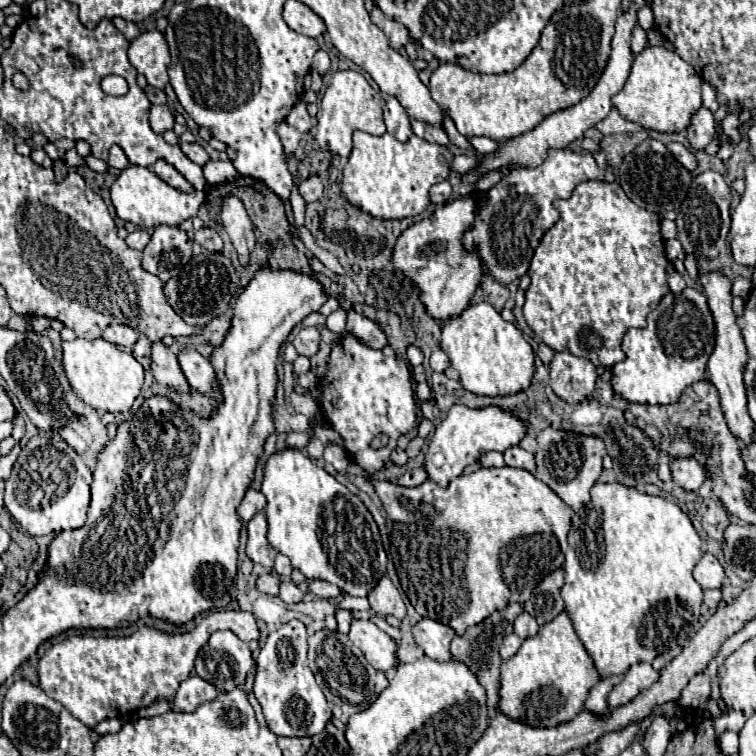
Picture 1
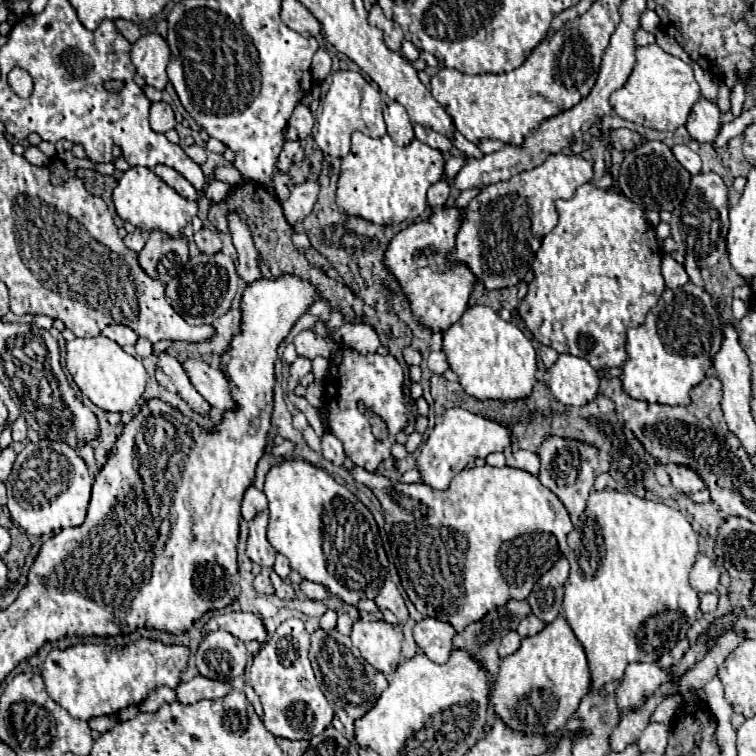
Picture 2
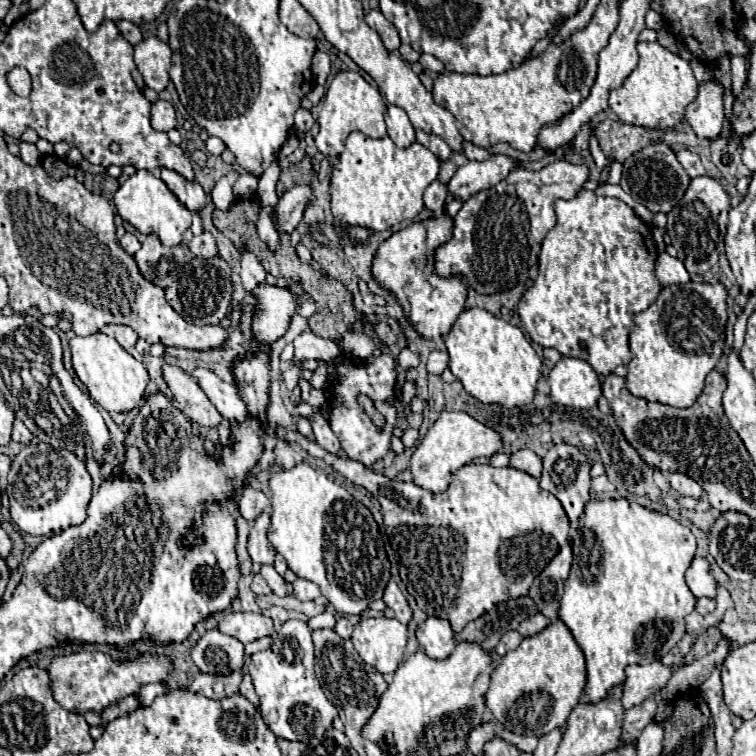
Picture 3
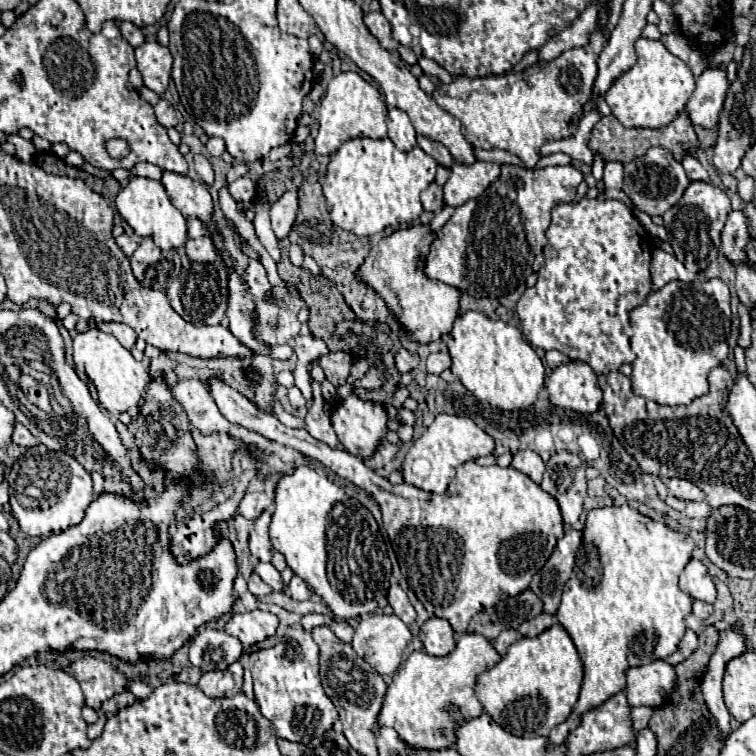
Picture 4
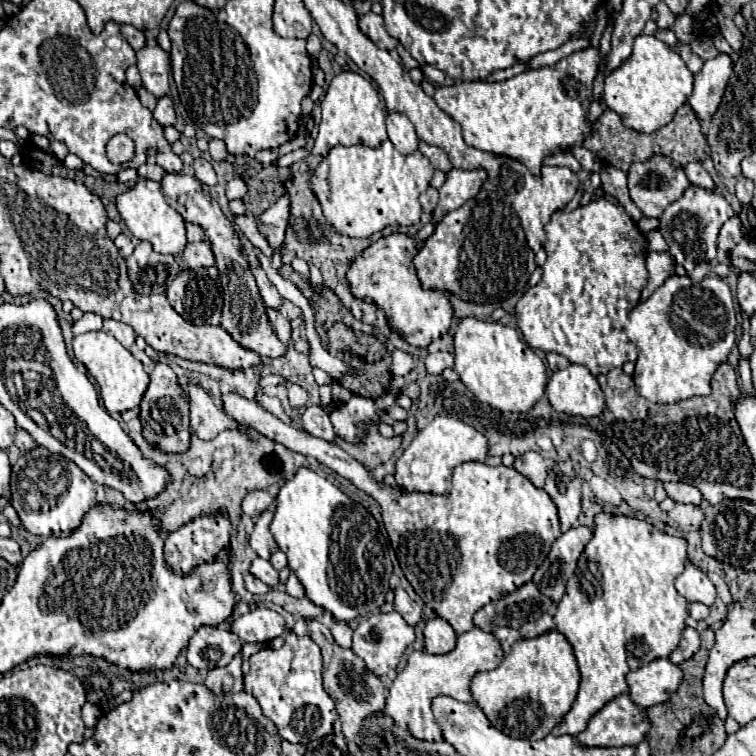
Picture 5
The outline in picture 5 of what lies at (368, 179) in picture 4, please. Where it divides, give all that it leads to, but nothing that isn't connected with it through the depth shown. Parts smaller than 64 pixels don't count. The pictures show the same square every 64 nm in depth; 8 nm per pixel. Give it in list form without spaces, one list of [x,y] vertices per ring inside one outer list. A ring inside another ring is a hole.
[[[390,140],[376,148],[364,144],[334,146],[314,170],[312,188],[326,220],[340,234],[368,238],[382,232],[384,226],[416,224],[422,216],[418,198],[430,186],[432,174],[432,162],[420,150],[404,156],[396,152]]]

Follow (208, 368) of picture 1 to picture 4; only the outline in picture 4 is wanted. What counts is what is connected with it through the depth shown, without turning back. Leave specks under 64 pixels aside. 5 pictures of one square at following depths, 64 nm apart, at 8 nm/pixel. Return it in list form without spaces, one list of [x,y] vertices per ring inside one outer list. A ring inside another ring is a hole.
[[[218,378],[208,380],[210,396],[214,398],[220,414],[232,422],[240,424],[248,430],[254,430],[278,444],[290,446],[304,456],[310,456],[330,470],[334,470],[340,478],[350,480],[352,484],[360,486],[380,504],[384,528],[396,552],[400,572],[408,580],[408,586],[414,590],[416,598],[424,604],[428,614],[444,618],[450,622],[456,634],[464,634],[472,616],[476,616],[484,608],[492,608],[504,596],[516,596],[530,586],[532,576],[546,564],[548,556],[554,552],[556,542],[564,536],[564,520],[560,516],[560,506],[556,504],[554,496],[548,496],[532,478],[514,470],[512,466],[478,466],[476,462],[466,462],[456,468],[456,478],[450,482],[444,494],[424,492],[412,484],[392,484],[388,478],[378,476],[370,470],[362,458],[348,454],[340,448],[330,448],[316,438],[312,438],[306,430],[294,430],[278,422],[272,414],[260,410],[254,402],[242,396],[238,390],[226,386]]]

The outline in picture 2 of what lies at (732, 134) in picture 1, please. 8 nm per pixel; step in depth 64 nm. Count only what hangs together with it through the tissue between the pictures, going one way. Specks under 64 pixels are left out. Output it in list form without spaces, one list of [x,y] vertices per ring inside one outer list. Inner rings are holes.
[[[738,82],[734,86],[734,92],[730,94],[730,100],[732,100],[732,116],[738,118],[740,112],[742,112],[742,104],[744,104],[744,82]]]

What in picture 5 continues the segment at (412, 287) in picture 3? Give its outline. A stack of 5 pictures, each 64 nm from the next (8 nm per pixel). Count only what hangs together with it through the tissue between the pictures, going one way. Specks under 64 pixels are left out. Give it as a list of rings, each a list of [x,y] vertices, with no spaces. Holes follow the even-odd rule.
[[[394,232],[368,246],[350,266],[346,278],[354,296],[372,300],[380,308],[384,308],[390,326],[396,328],[408,344],[426,348],[432,340],[440,338],[450,330],[454,320],[454,308],[450,302],[450,292],[422,288],[420,278],[416,276],[416,268],[412,268],[412,260],[420,248],[422,242],[418,242],[414,236]]]

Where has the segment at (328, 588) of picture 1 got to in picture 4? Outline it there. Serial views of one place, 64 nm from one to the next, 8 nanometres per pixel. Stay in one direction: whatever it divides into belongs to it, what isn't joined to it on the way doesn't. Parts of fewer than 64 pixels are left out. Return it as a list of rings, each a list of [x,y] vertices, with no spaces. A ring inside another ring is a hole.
[[[294,576],[288,584],[288,592],[294,600],[310,600],[314,596],[312,588],[308,588],[308,584],[304,580],[300,580],[300,576]]]

